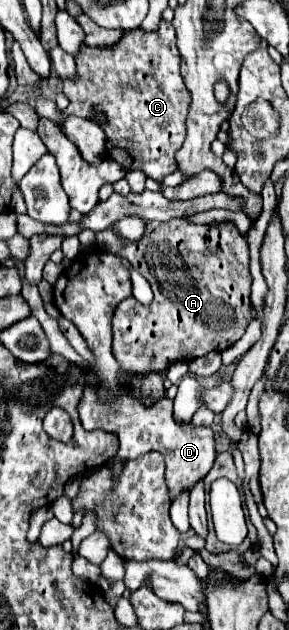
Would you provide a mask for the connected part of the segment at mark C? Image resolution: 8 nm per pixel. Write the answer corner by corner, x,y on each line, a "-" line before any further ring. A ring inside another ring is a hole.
162,20
159,29
154,32
145,32
142,29
126,31
119,40
119,44
115,44
115,48
89,48
87,46
87,56
83,56
83,48
81,48
79,56
75,56
75,64
77,64
75,80
63,82
63,94
69,98
69,106
63,110
62,114
58,111
55,101
38,96
35,111
40,118
57,122
61,116
59,128
63,130
63,122
67,116
81,116
81,118
93,120
95,114
101,114
103,120
99,122
99,126
105,130
105,136
107,136
107,148
105,148
107,158
119,162
123,170
141,170
147,176
145,189
160,191
167,200
189,200
201,194
221,192
221,184
219,184
221,178
215,176
213,172
201,172
199,176
193,176
175,188
161,188
159,183
177,168
175,152
181,148
185,140
185,116
189,110
189,92
183,86
183,78
179,72
181,58
175,44
175,29
170,22

